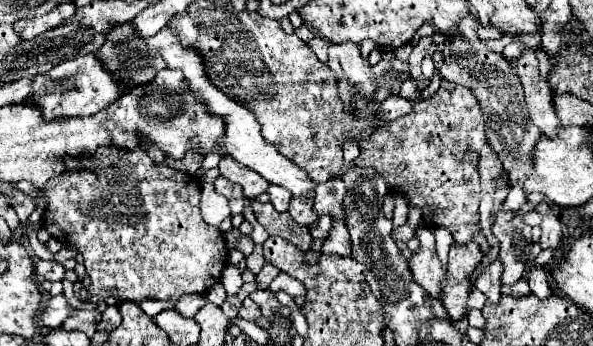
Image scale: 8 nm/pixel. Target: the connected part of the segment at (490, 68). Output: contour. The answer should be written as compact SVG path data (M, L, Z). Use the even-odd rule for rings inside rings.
M466 17L458 23L458 29L448 35L442 53L444 53L444 65L440 69L440 75L448 81L454 81L458 85L470 87L474 97L480 103L480 109L484 113L486 121L486 139L498 153L508 177L510 177L510 193L504 201L504 209L518 211L526 203L524 193L524 181L532 175L532 155L542 139L540 129L530 121L528 109L524 103L524 91L522 85L512 73L508 61L500 55L490 51L480 39L478 39L478 21L474 17Z

